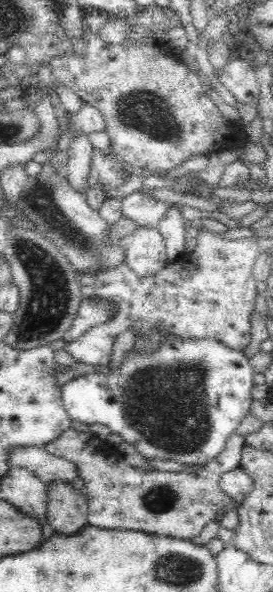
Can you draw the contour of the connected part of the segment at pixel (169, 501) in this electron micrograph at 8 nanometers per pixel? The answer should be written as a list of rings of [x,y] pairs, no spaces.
[[[65,429],[57,440],[44,449],[57,457],[67,458],[77,466],[79,477],[87,489],[88,523],[103,529],[132,529],[179,539],[198,537],[205,525],[219,513],[239,507],[219,485],[219,478],[239,468],[244,437],[233,431],[226,447],[215,459],[191,465],[181,471],[141,469],[127,464],[117,448],[90,433]]]

